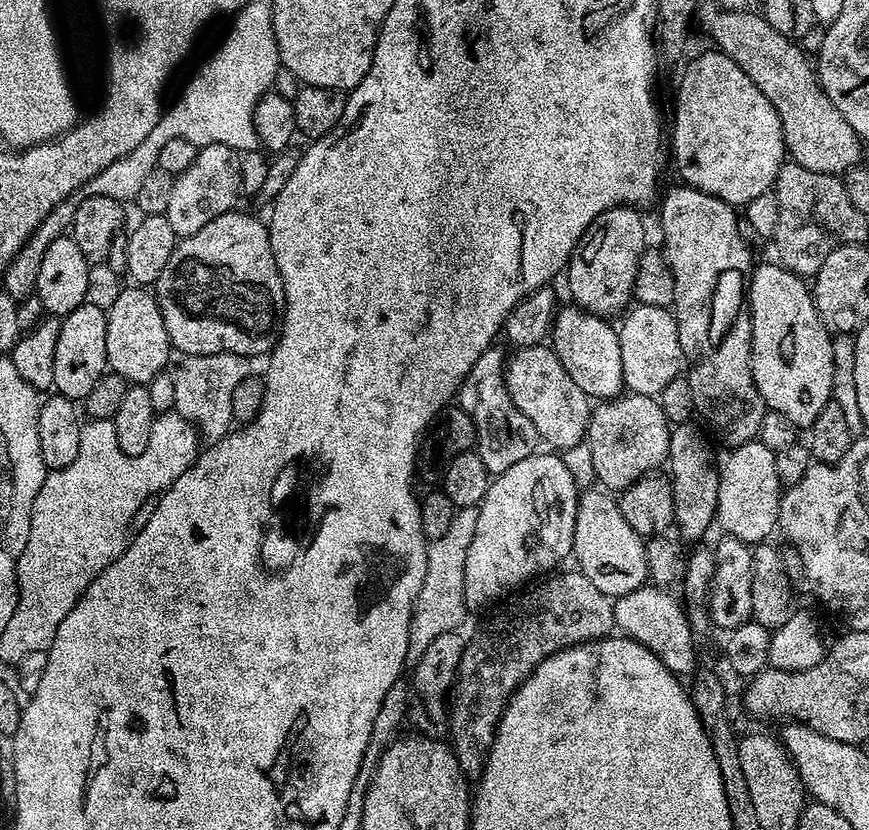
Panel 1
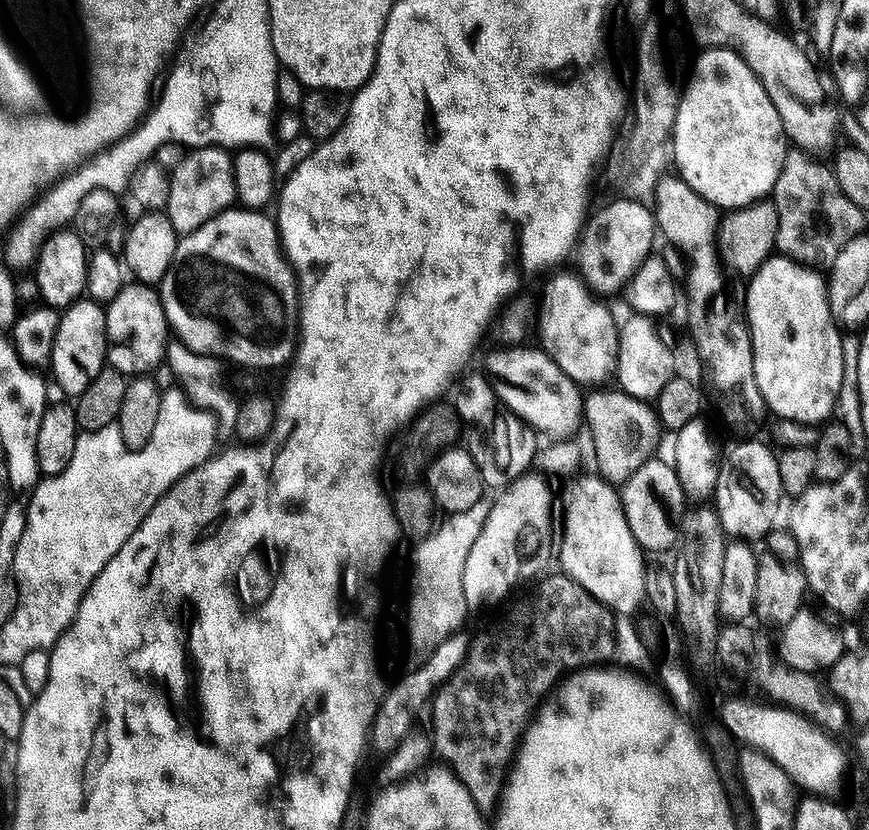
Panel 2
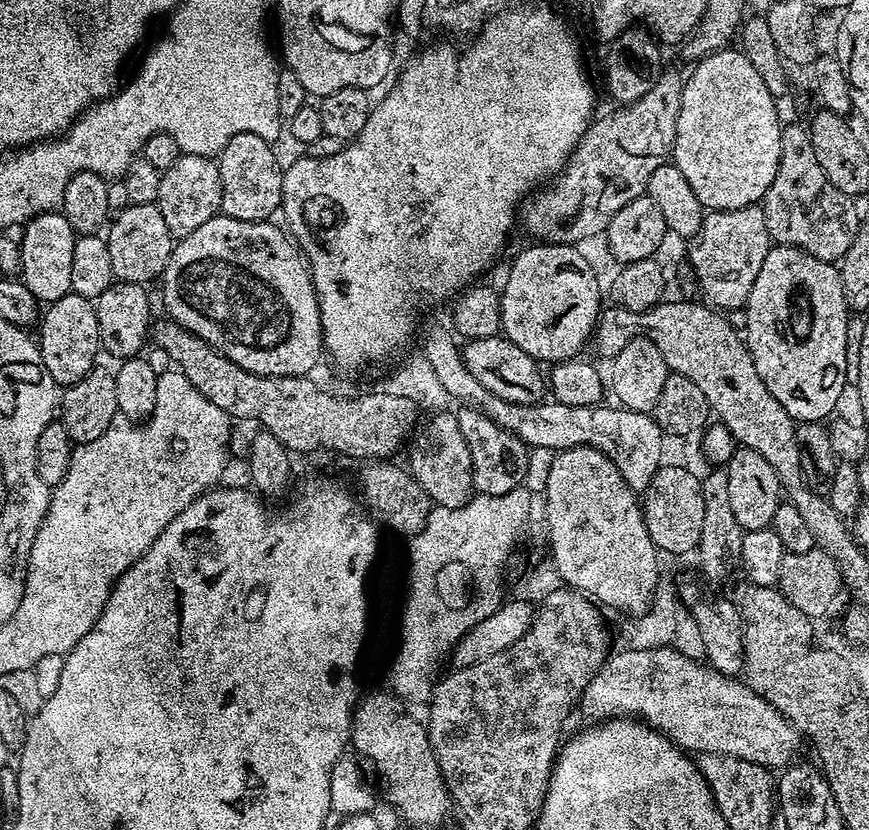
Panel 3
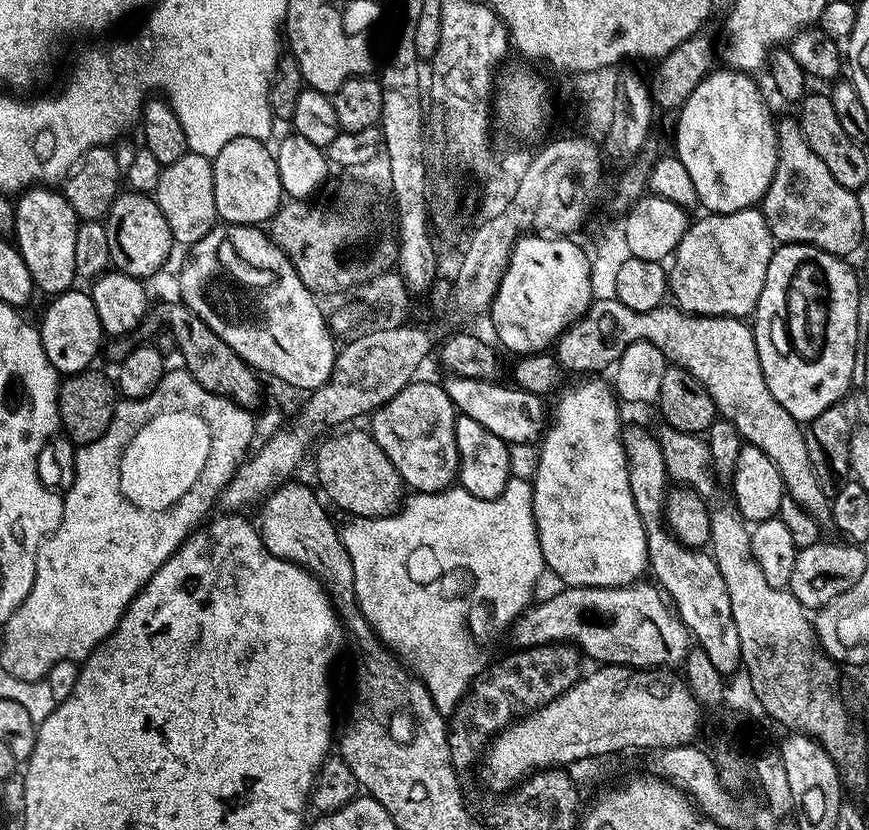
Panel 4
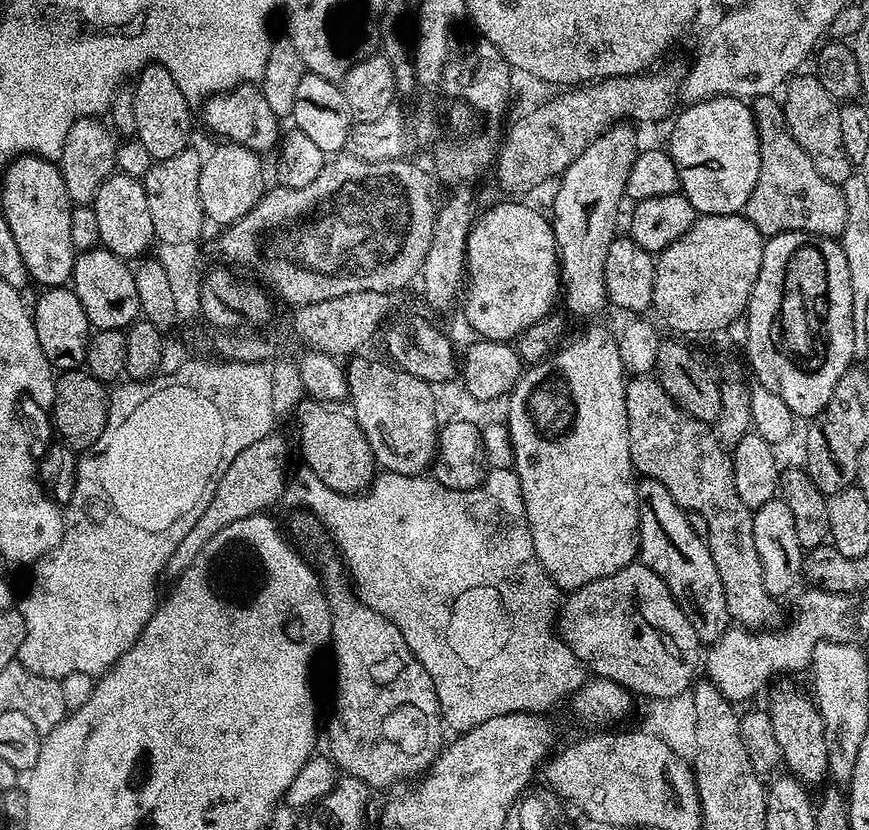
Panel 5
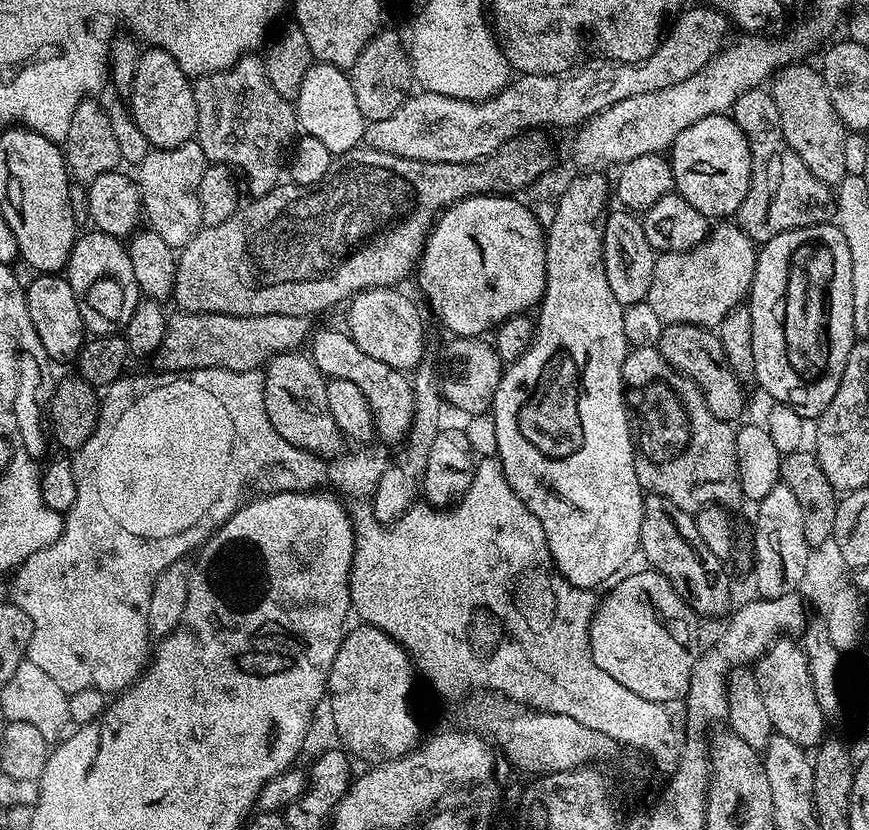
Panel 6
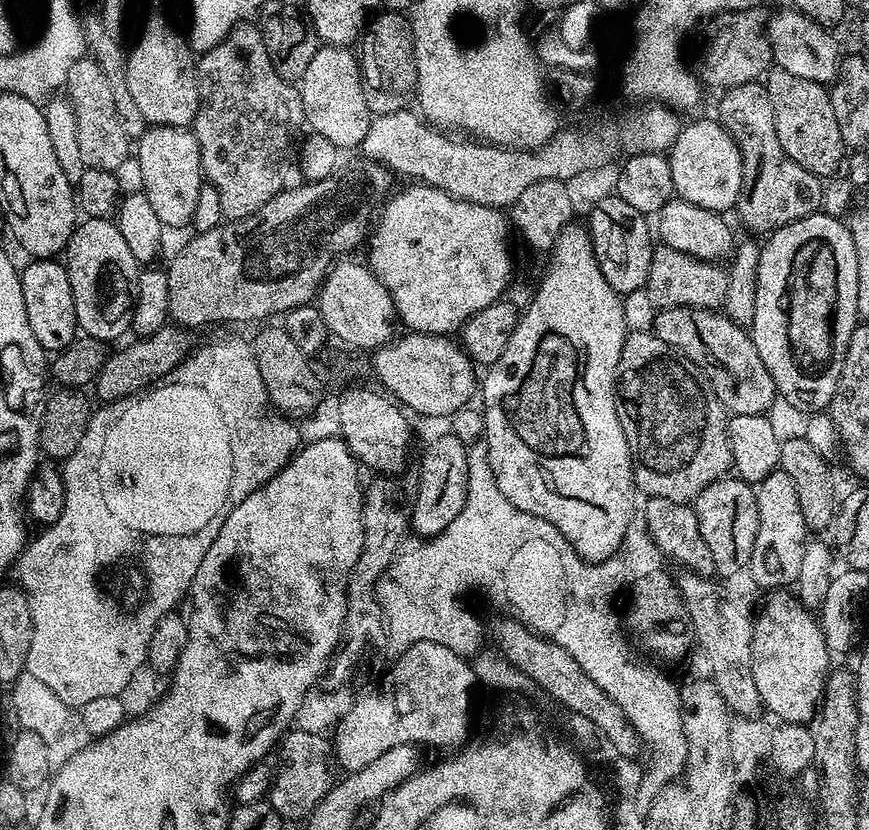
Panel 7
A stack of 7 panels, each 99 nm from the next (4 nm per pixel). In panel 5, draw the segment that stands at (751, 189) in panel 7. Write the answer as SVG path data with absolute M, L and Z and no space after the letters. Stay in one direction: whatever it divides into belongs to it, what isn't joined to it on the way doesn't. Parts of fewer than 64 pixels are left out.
M775 95L757 96L751 101L752 117L760 142L758 182L750 194L743 215L764 237L779 232L809 232L815 236L840 238L846 226L847 206L843 187L818 174L810 154L794 142L786 122L783 103Z

